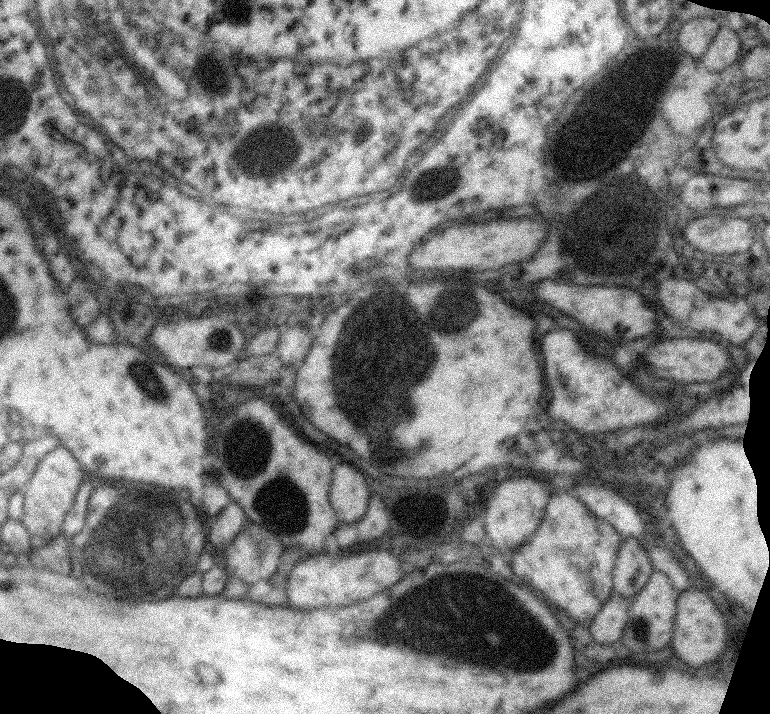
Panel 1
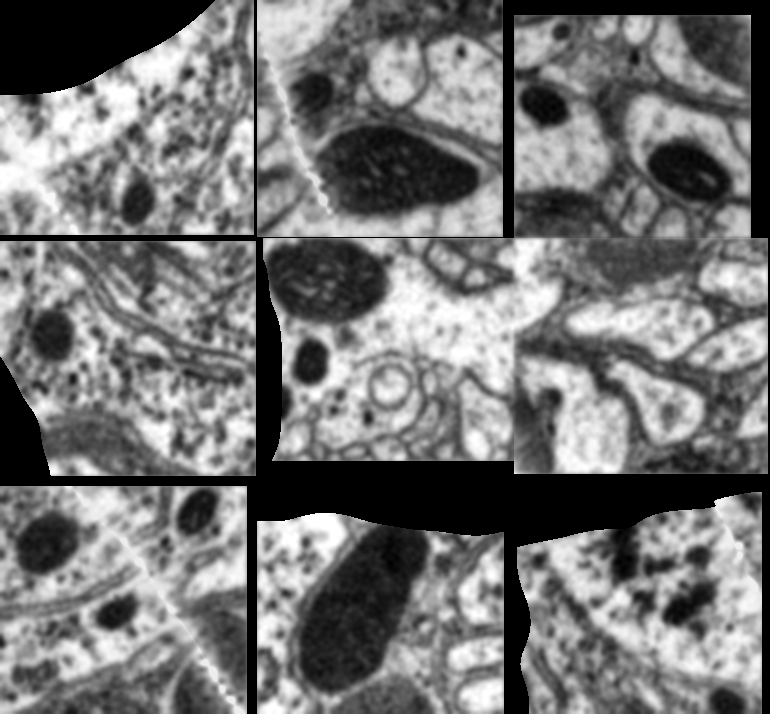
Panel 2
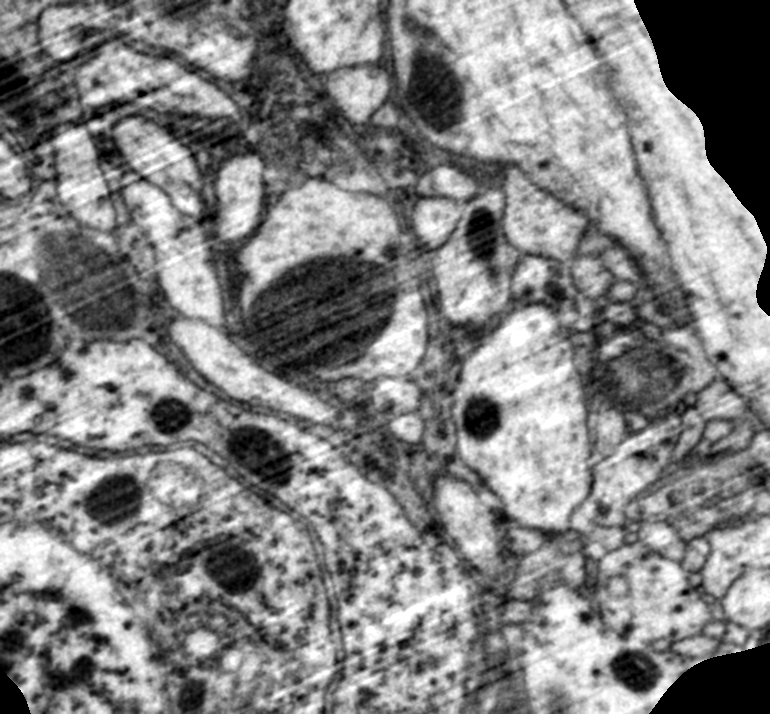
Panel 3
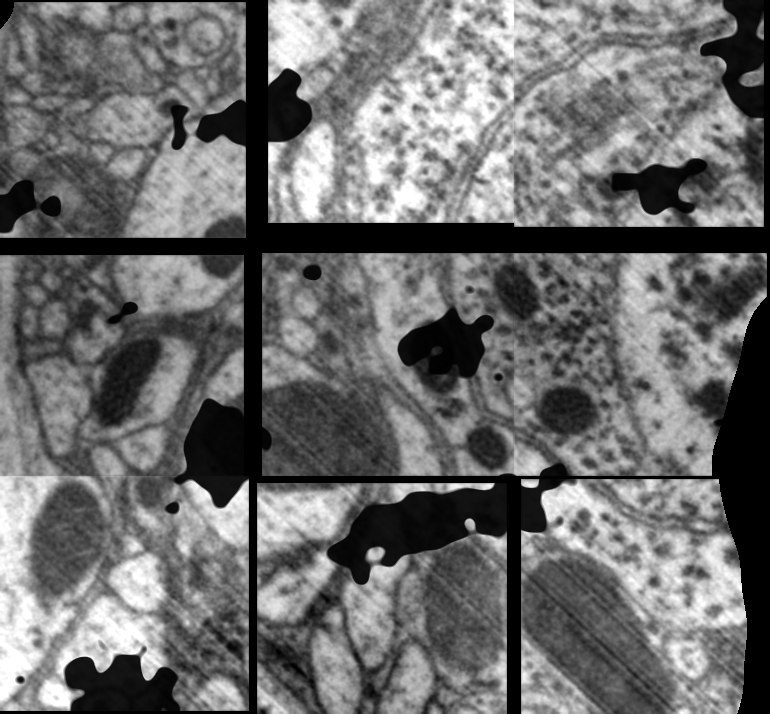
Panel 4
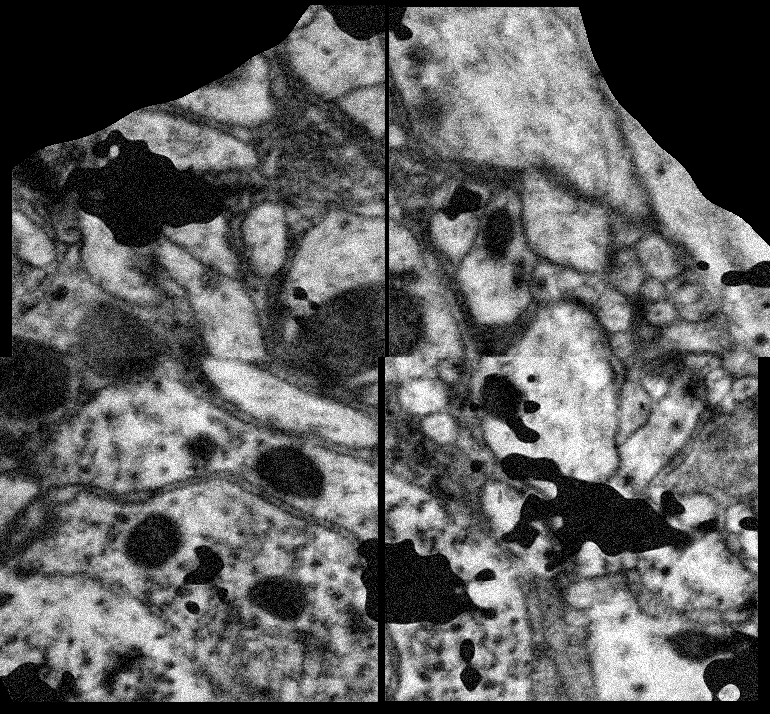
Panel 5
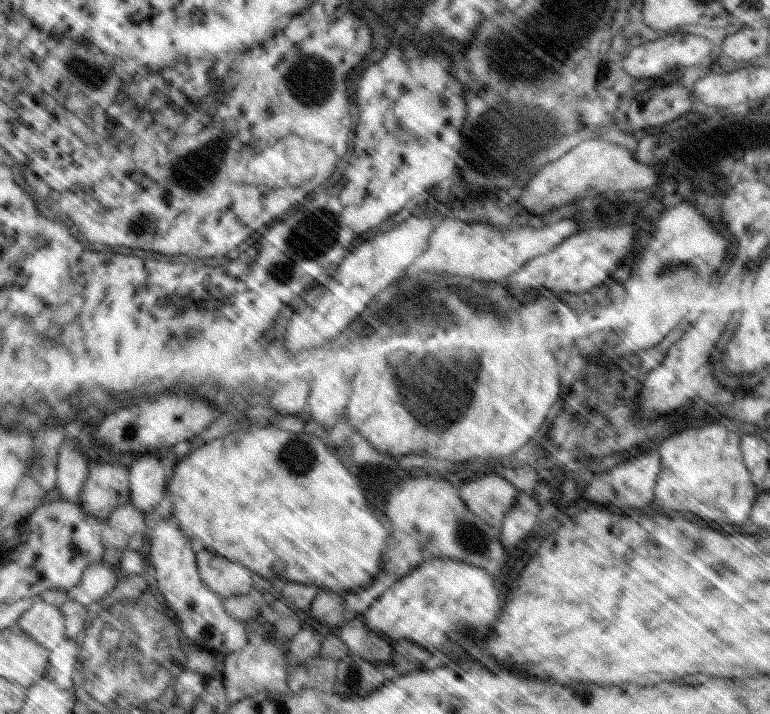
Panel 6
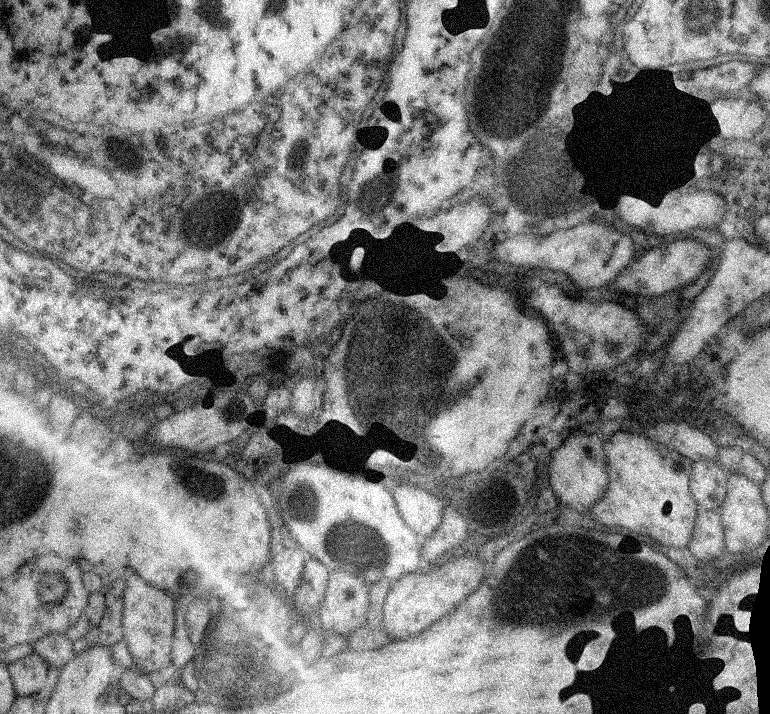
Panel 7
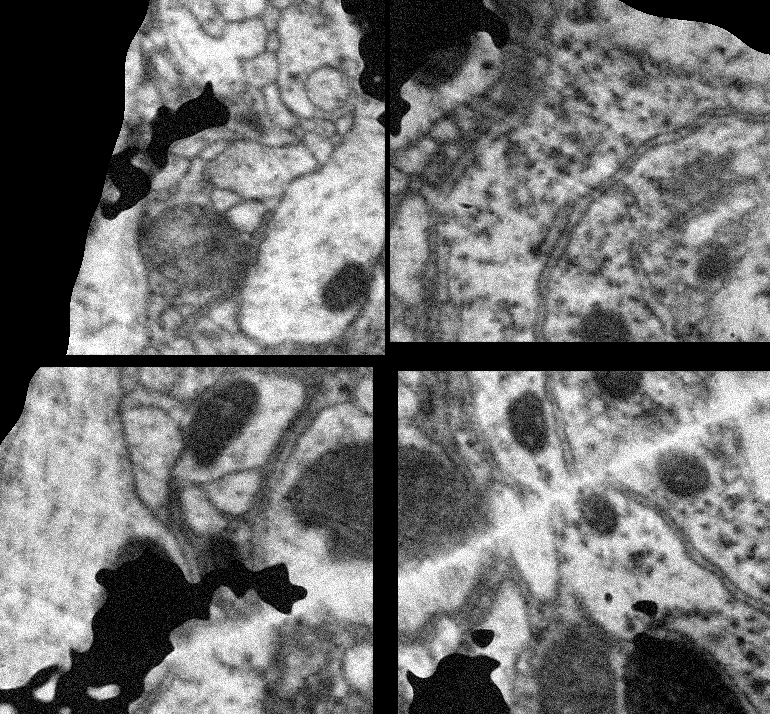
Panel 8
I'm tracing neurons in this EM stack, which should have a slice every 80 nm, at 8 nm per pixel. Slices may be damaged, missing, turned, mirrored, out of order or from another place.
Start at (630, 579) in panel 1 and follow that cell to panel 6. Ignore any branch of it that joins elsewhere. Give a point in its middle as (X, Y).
(765, 467)

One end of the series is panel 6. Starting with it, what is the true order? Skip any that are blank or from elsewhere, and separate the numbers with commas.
6, 5, 3, 4, 8, 2, 7, 1

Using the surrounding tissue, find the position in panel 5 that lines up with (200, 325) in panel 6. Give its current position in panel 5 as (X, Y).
(414, 528)

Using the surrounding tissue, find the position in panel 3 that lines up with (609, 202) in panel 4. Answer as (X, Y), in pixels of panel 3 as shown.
(188, 670)

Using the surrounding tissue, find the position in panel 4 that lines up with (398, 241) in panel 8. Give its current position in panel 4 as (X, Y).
(309, 179)

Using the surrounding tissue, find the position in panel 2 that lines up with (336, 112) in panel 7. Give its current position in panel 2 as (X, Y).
(175, 169)

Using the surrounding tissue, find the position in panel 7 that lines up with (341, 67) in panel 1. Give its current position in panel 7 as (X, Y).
(254, 110)

